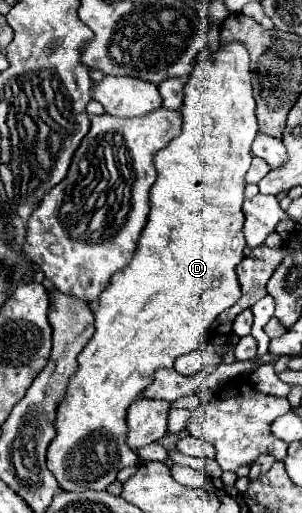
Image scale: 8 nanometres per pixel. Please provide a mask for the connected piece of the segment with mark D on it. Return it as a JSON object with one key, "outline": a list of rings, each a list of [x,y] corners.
{"outline":[[[232,42],[228,46],[220,46],[220,50],[216,54],[210,54],[208,50],[204,50],[196,62],[196,68],[190,76],[190,80],[184,86],[184,104],[182,104],[182,134],[178,138],[174,138],[166,148],[162,148],[156,156],[154,156],[154,166],[158,170],[158,178],[150,190],[150,212],[148,212],[148,220],[146,226],[142,230],[142,236],[138,240],[138,248],[136,254],[132,258],[132,262],[116,272],[108,284],[108,288],[100,294],[98,300],[98,308],[96,308],[96,332],[90,340],[90,344],[80,352],[78,356],[78,372],[74,374],[74,380],[70,380],[70,388],[66,392],[66,400],[62,400],[62,404],[58,406],[58,420],[56,420],[56,430],[58,436],[50,442],[48,448],[48,468],[54,474],[54,478],[58,480],[58,484],[64,490],[70,492],[82,492],[82,490],[106,490],[108,484],[112,484],[116,480],[118,470],[126,468],[126,466],[136,466],[138,464],[138,456],[134,450],[126,448],[126,410],[128,406],[140,396],[142,388],[146,388],[152,380],[154,370],[158,368],[172,368],[178,356],[184,356],[192,350],[196,350],[202,340],[208,336],[212,322],[218,318],[220,312],[232,308],[242,292],[240,292],[240,282],[238,282],[238,274],[236,274],[236,266],[246,258],[244,256],[244,248],[246,248],[246,238],[242,232],[244,226],[244,212],[242,212],[242,204],[244,204],[244,176],[250,168],[252,162],[252,142],[258,134],[258,120],[256,120],[256,102],[254,102],[254,94],[252,94],[252,78],[250,78],[250,58],[248,52],[242,44]]]}

